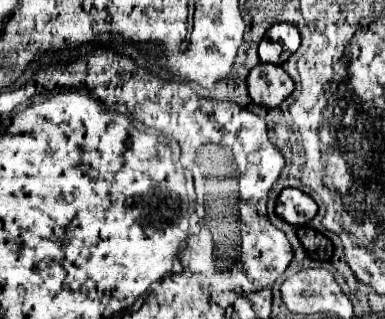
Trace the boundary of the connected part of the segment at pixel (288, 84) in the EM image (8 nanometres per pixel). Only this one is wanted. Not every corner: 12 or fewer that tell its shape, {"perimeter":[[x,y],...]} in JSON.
{"perimeter":[[276,64],[250,70],[252,102],[280,106],[294,80]]}

